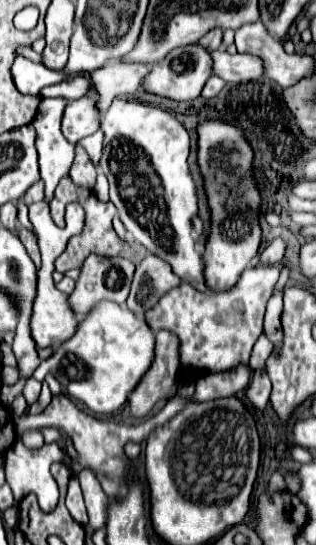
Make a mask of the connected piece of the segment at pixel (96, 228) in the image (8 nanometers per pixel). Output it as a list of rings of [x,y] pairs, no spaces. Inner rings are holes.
[[[64,177],[60,181],[60,185],[56,187],[56,193],[54,193],[54,199],[50,203],[50,211],[52,211],[52,219],[58,227],[64,227],[64,211],[66,211],[66,205],[68,203],[80,203],[84,207],[84,213],[86,213],[86,219],[84,219],[84,229],[80,235],[76,237],[70,237],[68,241],[68,247],[66,251],[56,259],[56,271],[60,271],[62,275],[70,269],[80,269],[84,259],[92,253],[98,253],[98,255],[104,255],[104,257],[115,257],[121,256],[124,258],[130,258],[135,265],[139,264],[145,254],[145,248],[140,244],[137,244],[133,241],[131,242],[122,242],[114,227],[112,227],[112,217],[116,213],[114,205],[108,201],[108,203],[102,203],[98,201],[98,197],[90,191],[90,189],[84,189],[84,187],[78,187],[72,183],[70,177]]]

